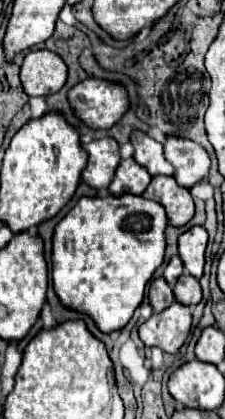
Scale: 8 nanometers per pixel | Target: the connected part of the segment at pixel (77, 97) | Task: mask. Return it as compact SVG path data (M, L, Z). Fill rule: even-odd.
M88 77L84 83L78 83L76 87L72 87L68 97L70 97L70 103L72 103L76 115L80 119L84 119L84 123L92 129L110 129L130 109L130 99L128 99L126 87L122 83L116 83L116 81L110 81L110 79Z

